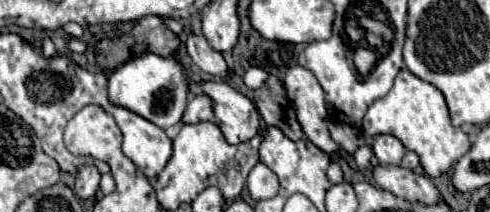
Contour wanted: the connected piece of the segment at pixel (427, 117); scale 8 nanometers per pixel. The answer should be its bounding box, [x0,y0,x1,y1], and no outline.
[362,69,470,177]

